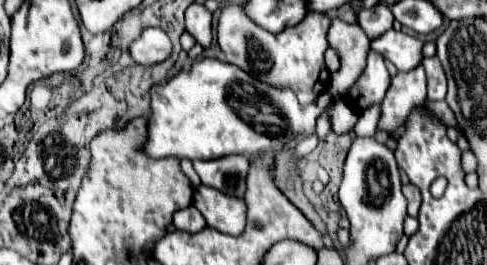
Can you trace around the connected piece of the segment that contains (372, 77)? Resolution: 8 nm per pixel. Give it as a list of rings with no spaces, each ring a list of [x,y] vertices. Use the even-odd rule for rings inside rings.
[[[372,50],[368,52],[366,66],[358,82],[358,86],[354,85],[347,94],[349,97],[357,97],[354,102],[359,110],[365,110],[376,102],[382,102],[390,86],[390,74],[380,54]]]

